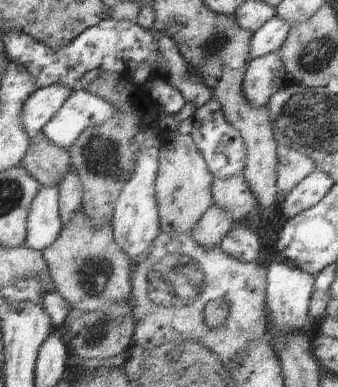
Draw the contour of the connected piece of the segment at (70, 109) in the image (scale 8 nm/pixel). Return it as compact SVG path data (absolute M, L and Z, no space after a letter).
M76 90L43 127L42 134L58 147L67 150L90 126L100 125L113 116L110 102L87 90Z

